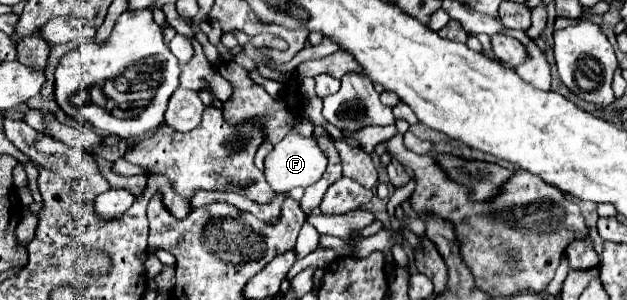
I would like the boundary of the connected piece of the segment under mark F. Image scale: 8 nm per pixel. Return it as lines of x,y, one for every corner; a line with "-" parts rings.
290,132
290,134
288,134
284,140
280,140
280,142
274,146
274,150
266,156
264,174
266,174
266,180
268,180
268,184
272,186
272,190
286,194
288,190
292,190
292,188
296,188
296,186
306,188
306,186
314,184
316,180
320,180
320,176
322,176
324,170
326,170
326,164
328,164
328,160
326,160
324,152
318,148
316,140
304,138
304,136
296,134
296,132

